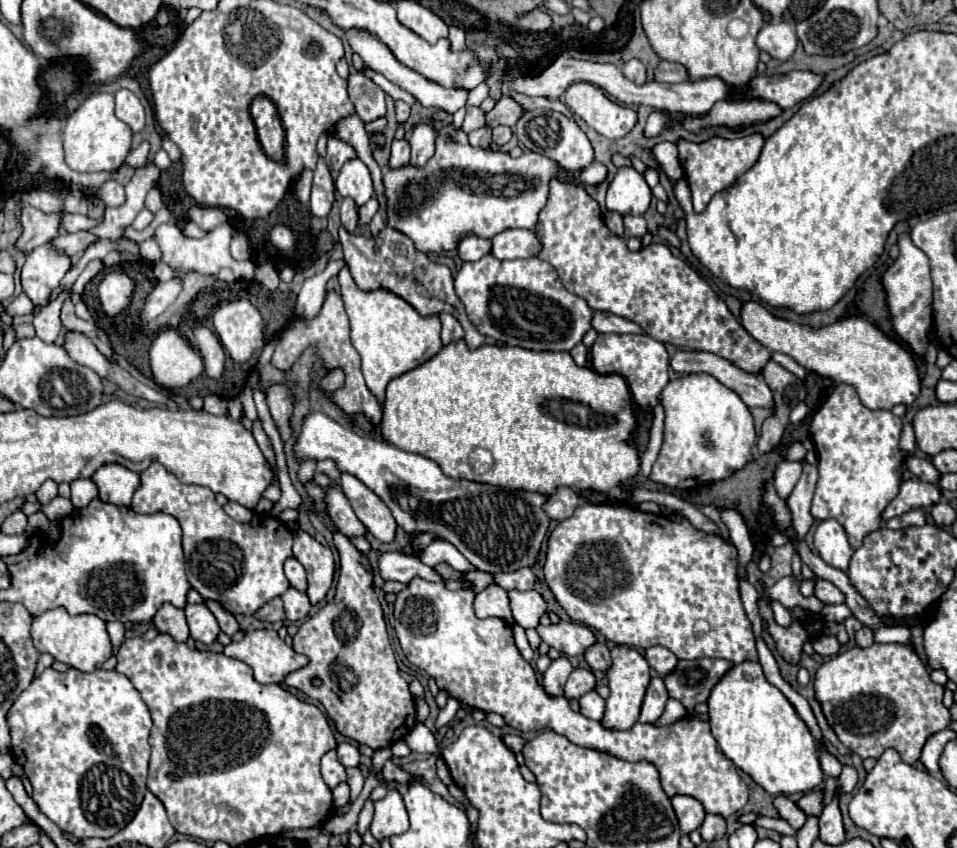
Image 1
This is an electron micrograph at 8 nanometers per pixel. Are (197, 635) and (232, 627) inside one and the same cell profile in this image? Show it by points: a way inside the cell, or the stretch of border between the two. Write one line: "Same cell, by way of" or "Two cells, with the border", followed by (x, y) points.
Two cells, with the border (205, 602), (218, 620), (221, 632)

